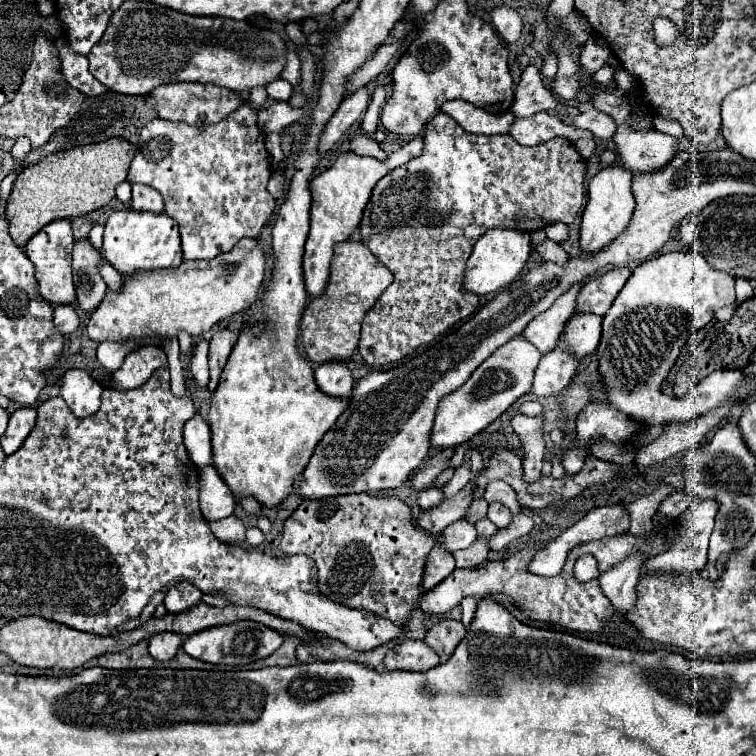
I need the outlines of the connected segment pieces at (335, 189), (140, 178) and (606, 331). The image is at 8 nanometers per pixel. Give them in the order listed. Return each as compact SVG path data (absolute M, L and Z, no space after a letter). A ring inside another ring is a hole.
M417 136L411 142L407 142L405 146L401 146L397 152L393 152L387 162L379 162L375 158L365 158L365 156L357 156L353 152L345 152L335 160L335 164L329 170L325 170L313 178L313 182L311 182L311 194L313 194L311 230L309 230L309 238L305 242L305 254L303 254L303 282L305 282L305 290L307 290L309 298L323 296L327 280L329 280L333 248L339 242L345 242L359 228L363 210L371 198L375 184L385 174L389 174L393 168L419 156L421 150L423 150L423 138Z
M243 102L235 114L229 114L227 120L219 124L199 128L159 118L145 124L139 134L137 152L131 160L127 180L131 184L147 184L161 192L165 212L179 224L185 260L211 260L229 252L241 238L257 238L261 228L269 222L275 212L275 198L267 192L269 176L271 160L265 150L265 134L257 126L257 112Z
M667 252L639 264L603 318L603 336L597 354L607 400L627 416L649 426L691 420L721 406L723 398L743 380L739 370L715 370L680 398L661 392L661 382L689 336L727 304L735 304L735 278L715 270L697 252Z

